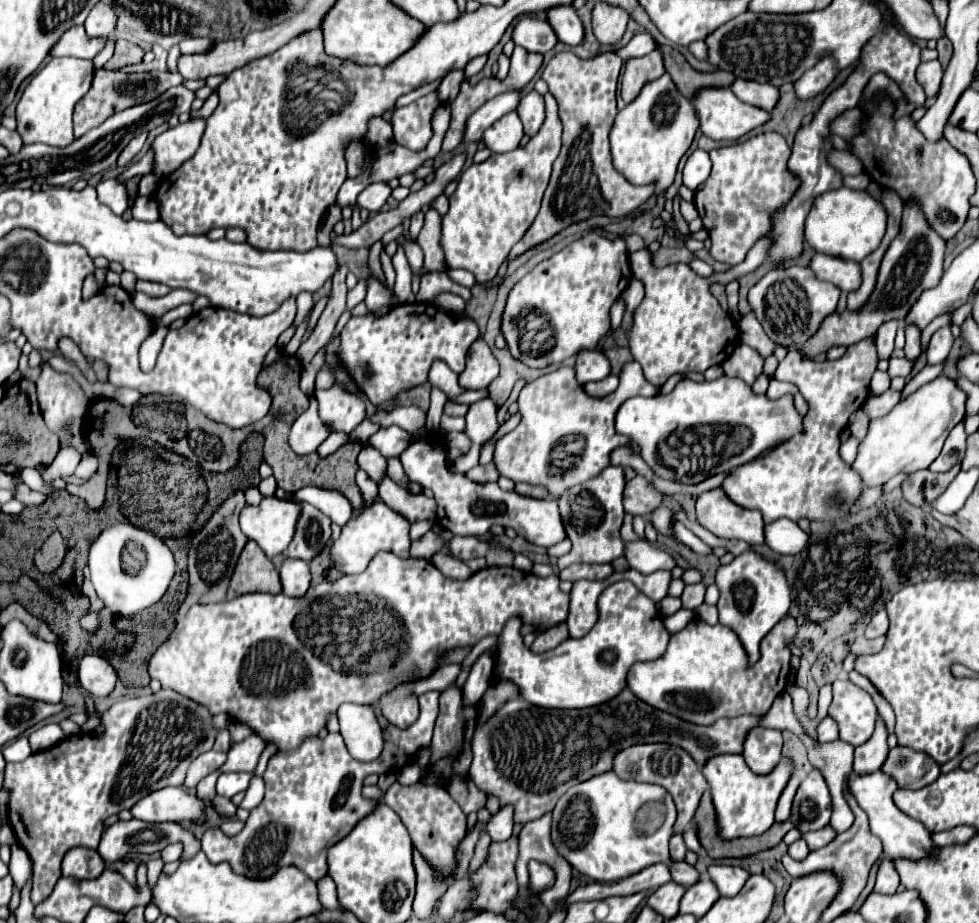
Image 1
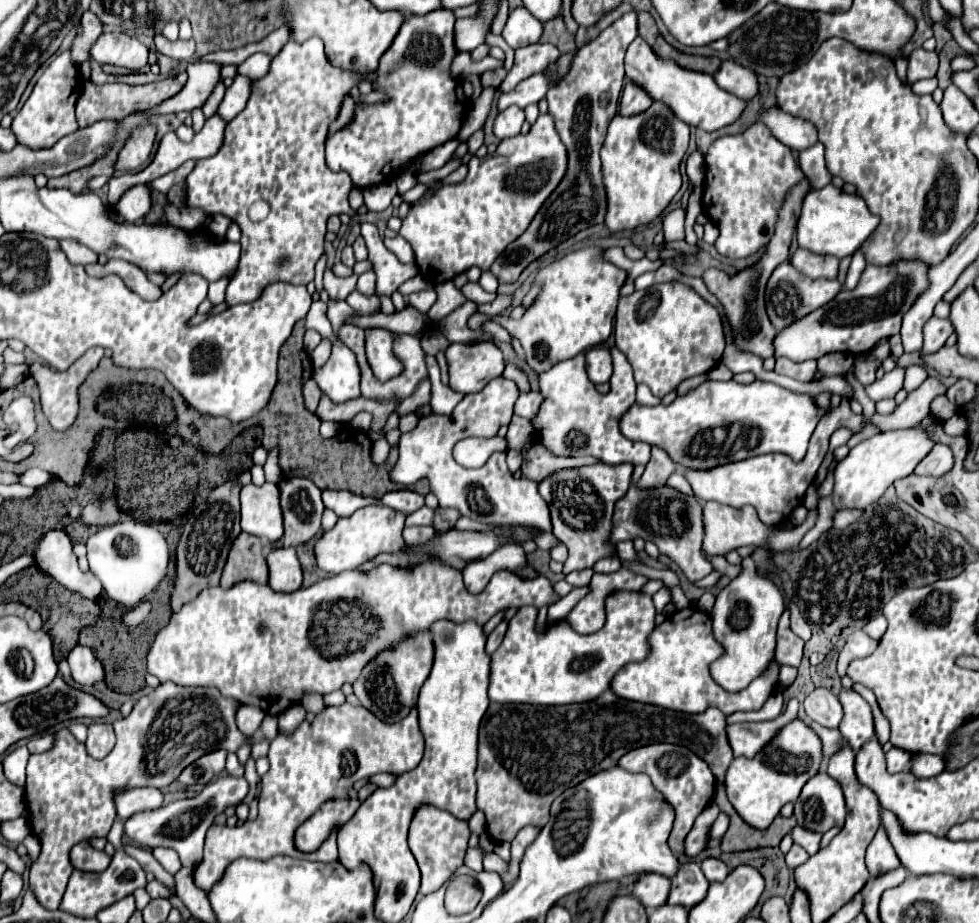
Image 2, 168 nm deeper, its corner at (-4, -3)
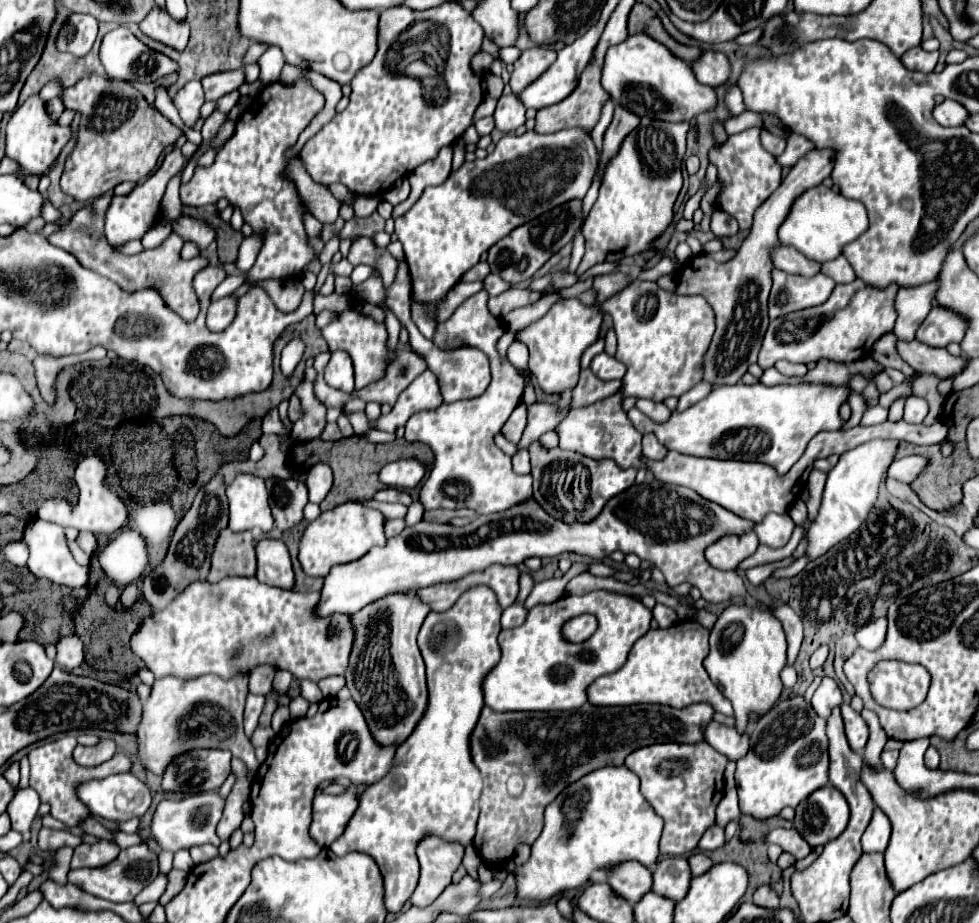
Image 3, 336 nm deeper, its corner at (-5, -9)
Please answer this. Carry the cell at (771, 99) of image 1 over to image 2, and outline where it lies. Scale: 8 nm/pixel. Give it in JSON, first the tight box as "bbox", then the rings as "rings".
{"bbox":[712,60,758,100],"rings":[[[724,60],[712,76],[714,76],[714,82],[718,82],[722,90],[732,92],[734,96],[742,100],[750,100],[758,92],[758,80],[754,72],[746,70],[744,66],[732,60]]]}

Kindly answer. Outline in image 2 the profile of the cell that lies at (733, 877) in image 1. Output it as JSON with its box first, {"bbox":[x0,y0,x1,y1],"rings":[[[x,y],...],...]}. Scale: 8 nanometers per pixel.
{"bbox":[700,858,730,882],"rings":[[[706,858],[706,860],[702,860],[700,868],[702,868],[702,872],[704,872],[704,876],[708,880],[716,880],[716,882],[722,882],[728,876],[728,872],[730,872],[728,866],[722,860],[718,860],[718,858]]]}

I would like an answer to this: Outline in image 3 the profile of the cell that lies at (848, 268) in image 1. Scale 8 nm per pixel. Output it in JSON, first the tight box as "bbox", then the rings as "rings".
{"bbox":[773,246,821,276],"rings":[[[779,246],[773,250],[773,264],[775,268],[787,272],[787,274],[799,274],[799,276],[815,276],[821,272],[821,264],[809,260],[803,256],[797,248],[791,246]]]}

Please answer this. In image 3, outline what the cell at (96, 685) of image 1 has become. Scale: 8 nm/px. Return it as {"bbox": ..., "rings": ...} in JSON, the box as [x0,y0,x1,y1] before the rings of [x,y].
{"bbox":[57,636,85,672],"rings":[[[67,636],[57,642],[57,664],[61,666],[61,670],[73,672],[81,668],[83,662],[85,662],[83,642],[77,636]]]}

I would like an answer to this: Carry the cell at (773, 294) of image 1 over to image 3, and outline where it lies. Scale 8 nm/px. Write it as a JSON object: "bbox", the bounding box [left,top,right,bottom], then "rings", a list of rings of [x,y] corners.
{"bbox":[769,270,835,320],"rings":[[[773,270],[773,288],[769,296],[769,318],[775,320],[789,312],[823,304],[831,296],[835,282],[829,276],[791,276],[783,270]]]}

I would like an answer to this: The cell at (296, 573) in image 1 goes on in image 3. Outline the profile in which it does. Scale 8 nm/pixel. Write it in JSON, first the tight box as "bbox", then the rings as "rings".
{"bbox":[257,540,295,588],"rings":[[[261,540],[257,542],[257,578],[263,584],[293,588],[295,574],[289,558],[289,550],[281,540]]]}

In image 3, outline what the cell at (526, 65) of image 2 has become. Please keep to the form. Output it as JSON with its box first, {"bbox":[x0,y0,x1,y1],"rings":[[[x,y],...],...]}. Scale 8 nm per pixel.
{"bbox":[511,46,557,94],"rings":[[[535,46],[529,50],[523,50],[521,56],[515,60],[515,70],[511,74],[511,90],[519,94],[527,84],[537,80],[557,58],[557,52],[547,46]]]}

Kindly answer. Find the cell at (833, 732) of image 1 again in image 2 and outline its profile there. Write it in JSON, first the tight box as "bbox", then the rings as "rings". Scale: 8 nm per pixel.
{"bbox":[804,688,842,728],"rings":[[[814,688],[806,700],[804,708],[810,720],[826,726],[826,728],[838,728],[842,720],[842,704],[828,688]]]}

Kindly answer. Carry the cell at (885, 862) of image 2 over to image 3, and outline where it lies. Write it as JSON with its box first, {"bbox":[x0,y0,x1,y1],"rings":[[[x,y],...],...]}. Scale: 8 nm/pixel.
{"bbox":[861,808,891,854],"rings":[[[875,808],[871,824],[867,826],[867,832],[861,838],[863,852],[865,854],[877,854],[877,852],[885,854],[889,846],[889,838],[891,838],[891,822],[879,808]]]}

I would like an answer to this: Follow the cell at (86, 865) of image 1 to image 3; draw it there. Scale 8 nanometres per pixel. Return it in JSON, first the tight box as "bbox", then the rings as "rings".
{"bbox":[71,840,119,870],"rings":[[[101,840],[97,844],[81,844],[75,848],[71,870],[77,868],[99,868],[105,864],[111,864],[119,854],[119,846],[109,844],[107,840]]]}

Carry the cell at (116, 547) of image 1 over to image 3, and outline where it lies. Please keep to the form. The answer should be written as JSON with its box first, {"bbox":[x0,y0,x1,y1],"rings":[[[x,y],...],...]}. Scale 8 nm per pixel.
{"bbox":[77,528,149,590],"rings":[[[123,528],[119,534],[115,534],[115,538],[111,538],[105,544],[99,544],[99,540],[91,534],[91,532],[81,532],[77,538],[77,544],[81,546],[81,550],[93,558],[99,560],[101,570],[105,572],[105,576],[111,580],[111,584],[115,584],[119,590],[123,590],[125,586],[137,582],[139,578],[145,576],[147,568],[149,568],[149,554],[147,554],[147,540],[129,528]]]}

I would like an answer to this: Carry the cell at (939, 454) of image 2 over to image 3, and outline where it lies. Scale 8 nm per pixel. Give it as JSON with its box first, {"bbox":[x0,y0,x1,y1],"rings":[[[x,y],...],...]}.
{"bbox":[889,456,929,484],"rings":[[[925,456],[899,458],[899,460],[895,460],[895,464],[891,464],[889,476],[895,478],[895,480],[899,480],[899,482],[911,484],[927,468],[927,464],[929,464],[929,460]]]}

